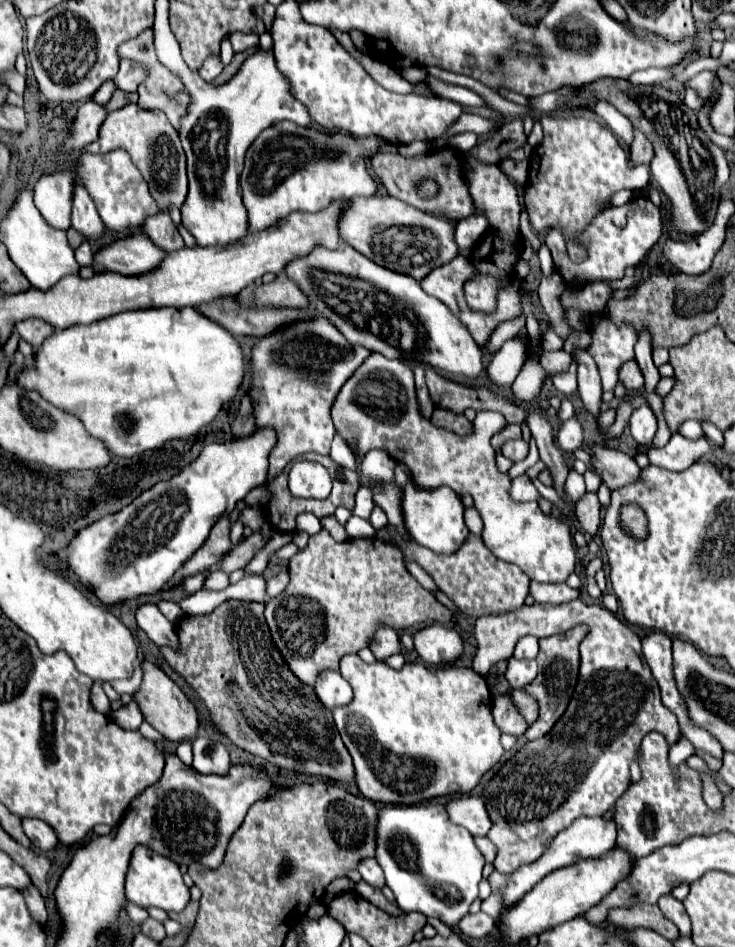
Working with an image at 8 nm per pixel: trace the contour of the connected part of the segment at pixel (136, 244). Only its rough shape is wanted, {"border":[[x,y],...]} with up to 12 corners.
{"border":[[140,230],[98,250],[94,264],[126,276],[152,270],[160,252]]}

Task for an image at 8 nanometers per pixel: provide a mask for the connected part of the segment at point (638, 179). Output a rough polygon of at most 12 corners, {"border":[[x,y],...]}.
{"border":[[544,116],[524,208],[558,228],[572,262],[580,234],[649,167],[628,167],[610,128]]}

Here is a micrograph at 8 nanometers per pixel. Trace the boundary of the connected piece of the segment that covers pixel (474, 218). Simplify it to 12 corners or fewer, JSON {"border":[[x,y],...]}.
{"border":[[484,216],[454,224],[454,240],[468,250],[484,236]]}

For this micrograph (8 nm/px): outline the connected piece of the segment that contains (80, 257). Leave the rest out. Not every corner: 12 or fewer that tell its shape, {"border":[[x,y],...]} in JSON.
{"border":[[86,240],[76,248],[80,266],[92,264],[92,250]]}

